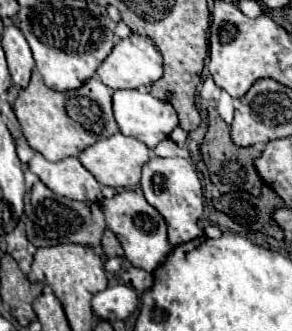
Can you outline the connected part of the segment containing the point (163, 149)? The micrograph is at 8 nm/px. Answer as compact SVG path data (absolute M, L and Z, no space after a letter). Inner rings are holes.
M167 138L165 142L161 142L161 144L159 144L159 146L157 146L157 148L153 150L153 152L155 152L155 156L159 157L176 156L181 158L187 158L187 160L189 160L189 152L187 152L187 150L183 150L181 146L177 146L175 142L171 142L169 138Z

